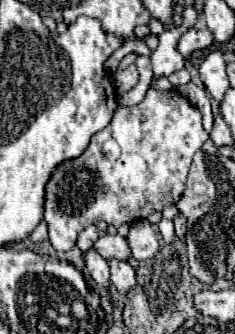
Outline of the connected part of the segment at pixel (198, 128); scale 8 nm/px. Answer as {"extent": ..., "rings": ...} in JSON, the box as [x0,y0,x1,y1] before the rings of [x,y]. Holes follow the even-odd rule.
{"extent":[45,88,209,252],"rings":[[[149,88],[143,102],[139,102],[137,106],[119,106],[111,124],[91,138],[89,148],[77,160],[61,164],[61,168],[57,168],[57,172],[53,172],[49,180],[49,188],[45,194],[45,222],[49,224],[51,246],[57,252],[71,250],[77,242],[79,232],[83,232],[89,224],[105,220],[107,224],[119,228],[121,224],[131,224],[133,220],[147,218],[151,212],[161,212],[167,204],[175,204],[185,188],[193,154],[205,144],[207,138],[209,136],[201,124],[201,112],[191,106],[189,100],[185,100],[177,90],[161,92]],[[111,138],[119,146],[119,154],[115,160],[109,158],[103,150],[105,142]]]}

